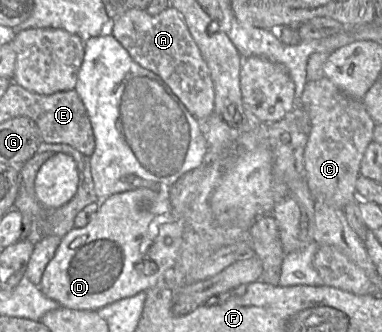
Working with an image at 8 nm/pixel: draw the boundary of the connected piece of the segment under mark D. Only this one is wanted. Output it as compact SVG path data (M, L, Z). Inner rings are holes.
M138 188L114 194L107 199L98 198L96 203L99 208L89 223L83 228L73 228L61 239L54 257L47 264L41 282L38 285L45 296L58 302L61 307L75 310L98 311L113 302L134 296L141 291L149 290L156 283L164 279L166 272L172 269L177 261L183 240L183 225L181 218L179 218L171 205L167 189Z

